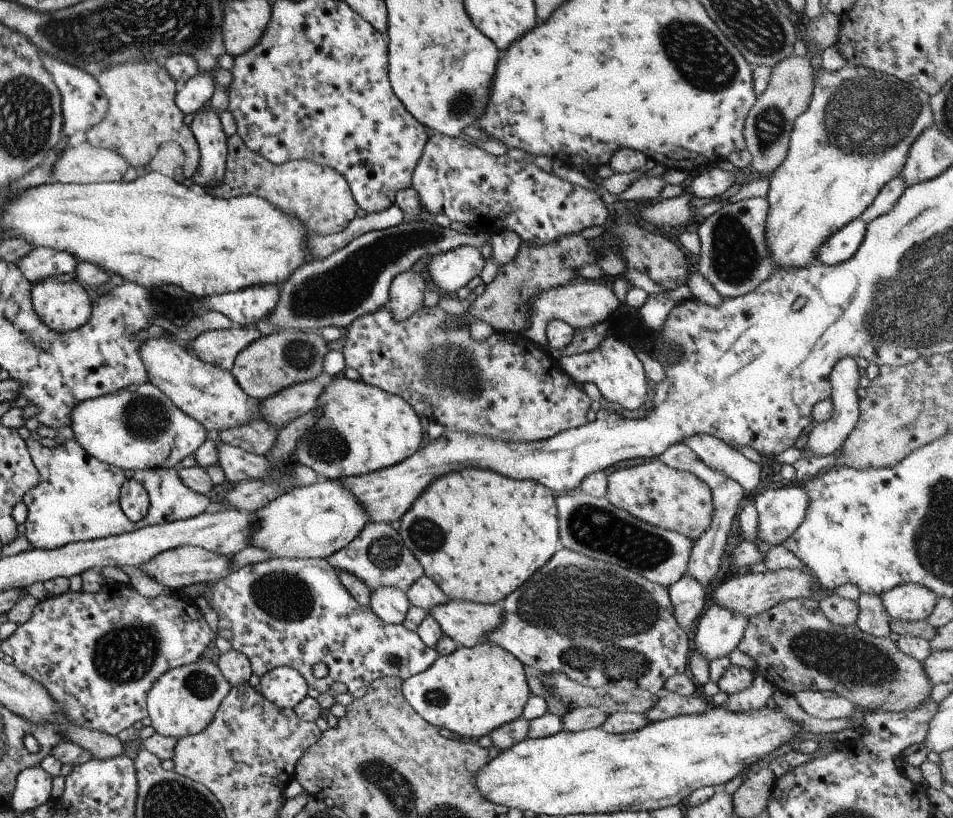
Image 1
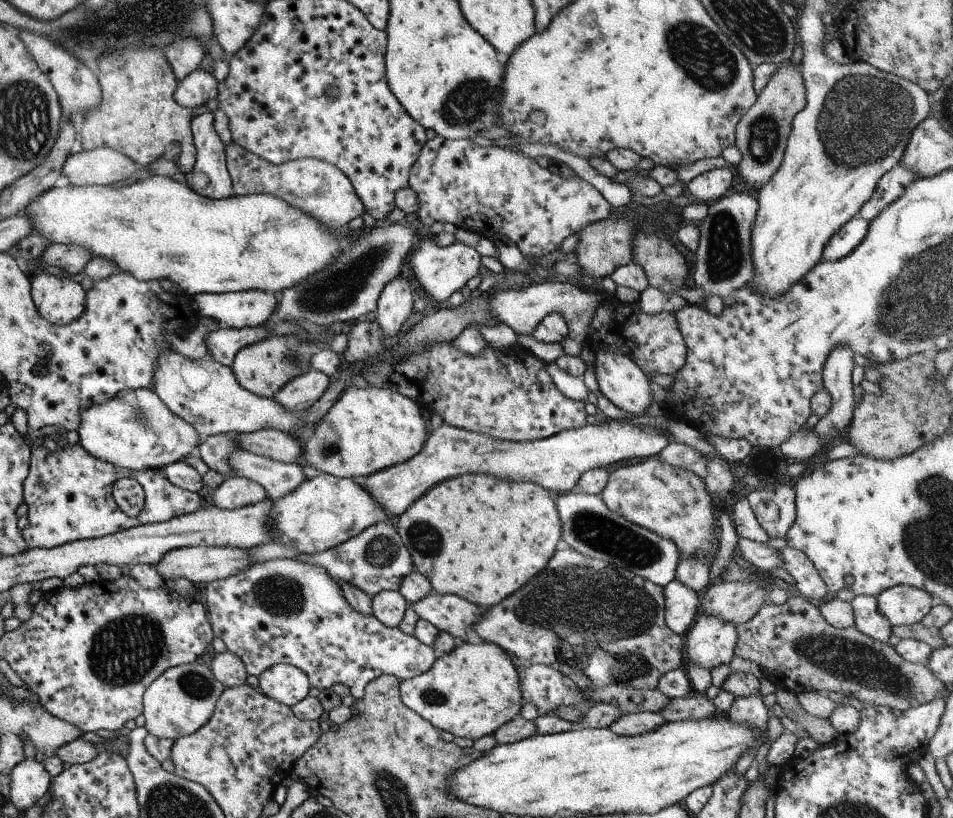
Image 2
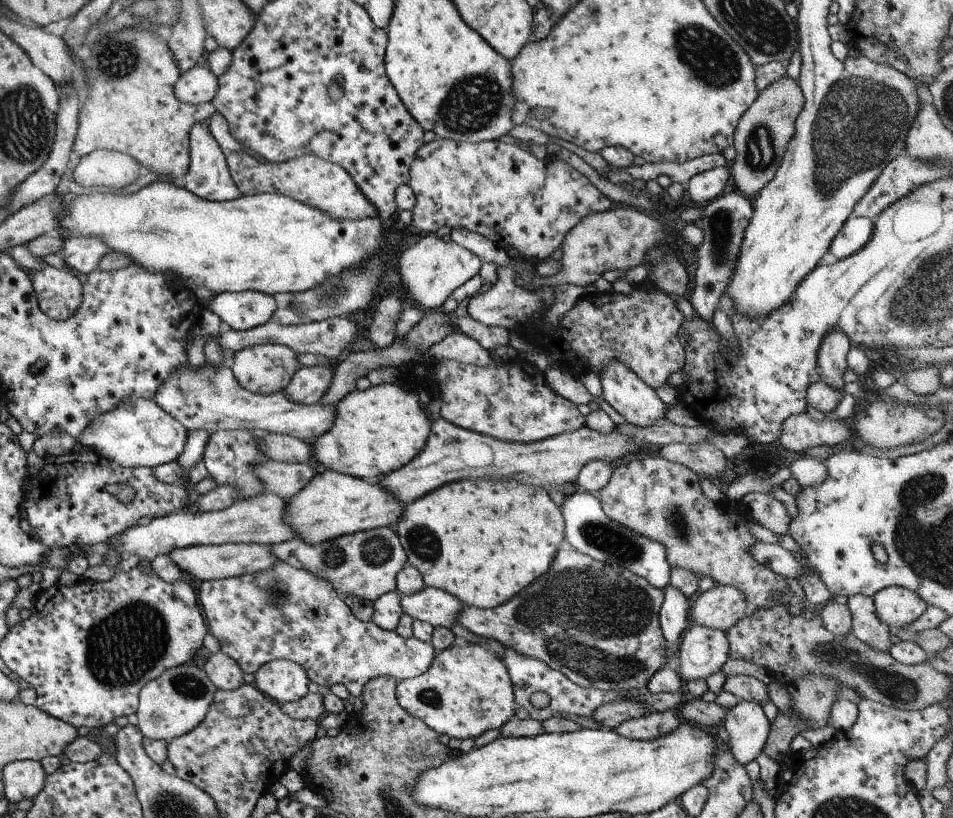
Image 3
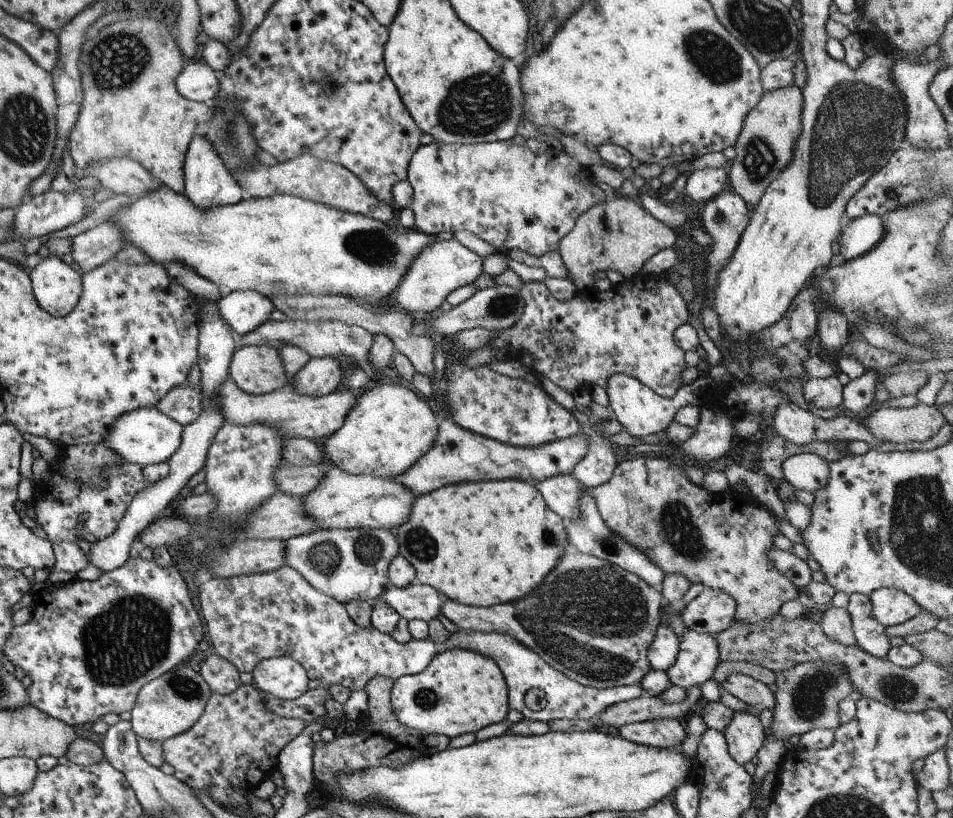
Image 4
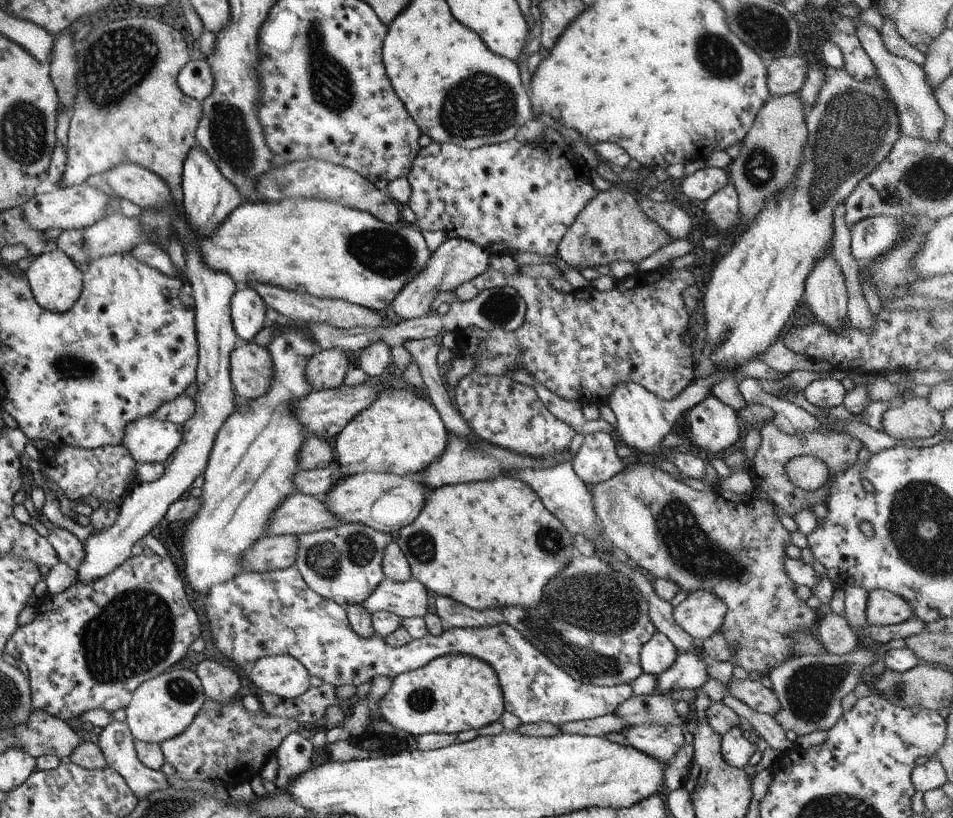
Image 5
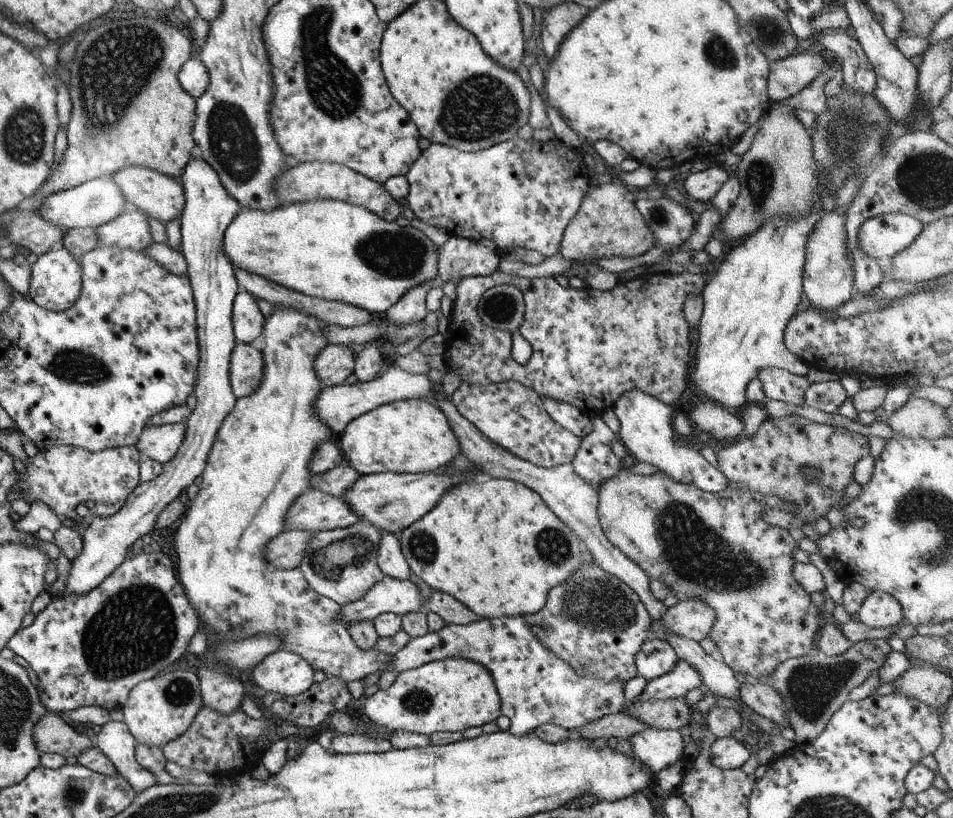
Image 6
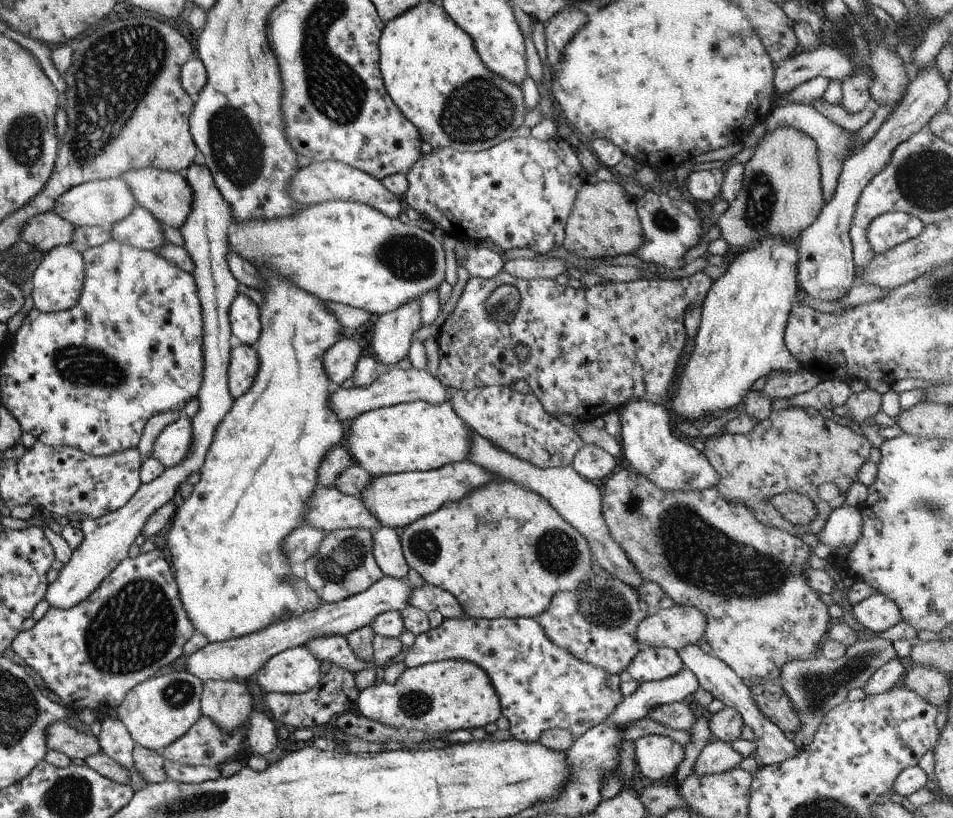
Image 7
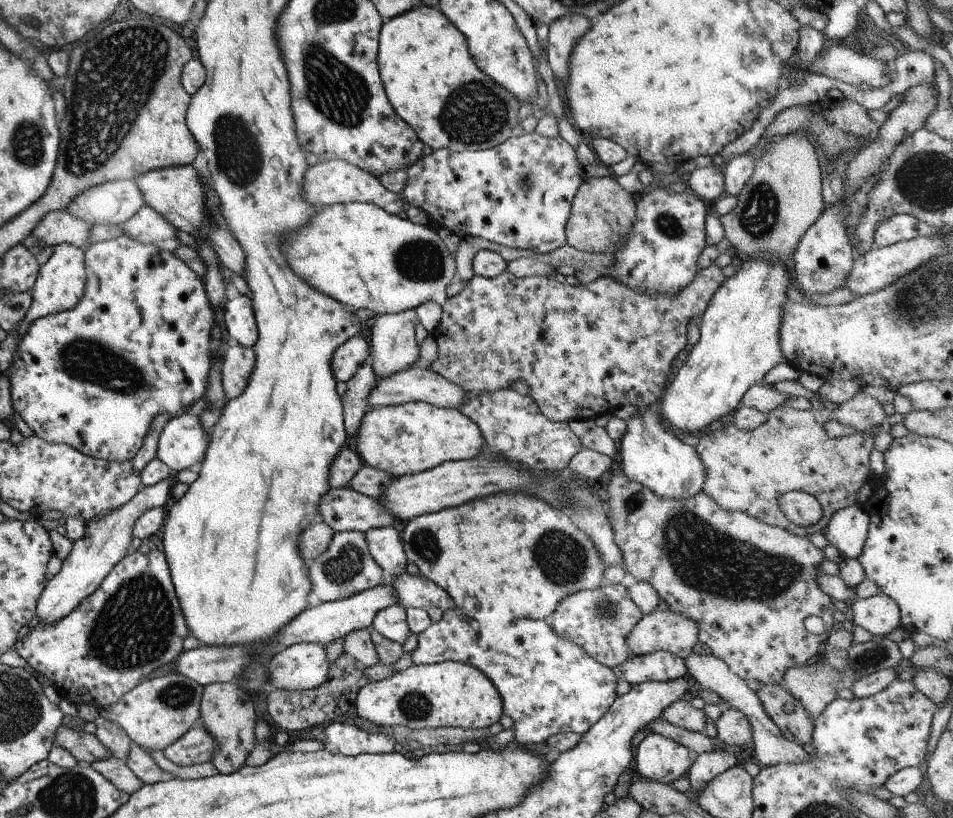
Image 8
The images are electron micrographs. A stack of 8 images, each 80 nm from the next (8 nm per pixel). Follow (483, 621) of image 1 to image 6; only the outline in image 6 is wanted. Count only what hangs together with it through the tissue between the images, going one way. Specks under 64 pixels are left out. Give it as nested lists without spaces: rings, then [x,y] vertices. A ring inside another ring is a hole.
[[[383,576],[358,601],[341,605],[338,619],[346,628],[355,621],[372,621],[381,613],[414,613],[421,610],[421,599],[413,582]]]

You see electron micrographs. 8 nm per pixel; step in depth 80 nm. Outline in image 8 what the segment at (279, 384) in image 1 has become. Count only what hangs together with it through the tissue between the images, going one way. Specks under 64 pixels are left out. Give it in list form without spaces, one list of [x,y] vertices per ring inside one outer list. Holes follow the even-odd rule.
[[[231,346],[224,350],[221,362],[221,382],[226,400],[239,396],[253,370],[254,352],[252,347]]]

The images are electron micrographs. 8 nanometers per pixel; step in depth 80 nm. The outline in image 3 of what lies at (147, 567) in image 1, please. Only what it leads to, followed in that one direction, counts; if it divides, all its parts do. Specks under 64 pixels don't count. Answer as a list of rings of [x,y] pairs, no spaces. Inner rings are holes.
[[[271,544],[199,545],[172,550],[168,553],[168,556],[180,572],[187,572],[194,578],[193,583],[198,583],[205,580],[219,580],[227,577],[239,577],[244,574],[255,574],[260,570],[267,570],[278,561],[273,556],[271,548],[273,548]]]

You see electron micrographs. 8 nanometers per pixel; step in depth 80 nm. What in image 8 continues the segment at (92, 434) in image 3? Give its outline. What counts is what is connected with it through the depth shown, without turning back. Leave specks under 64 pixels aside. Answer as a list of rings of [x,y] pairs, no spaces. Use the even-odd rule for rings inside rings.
[[[187,414],[171,417],[161,429],[156,444],[156,458],[159,459],[171,472],[179,470],[196,469],[203,460],[208,445],[208,434],[200,425],[198,416]]]

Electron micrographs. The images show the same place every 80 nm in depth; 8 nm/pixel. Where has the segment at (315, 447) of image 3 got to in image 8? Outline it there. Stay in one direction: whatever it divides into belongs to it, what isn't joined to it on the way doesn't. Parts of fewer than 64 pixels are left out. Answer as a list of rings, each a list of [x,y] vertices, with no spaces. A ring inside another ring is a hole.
[[[423,401],[375,407],[361,417],[355,433],[355,450],[363,464],[388,473],[391,477],[412,475],[432,469],[445,461],[460,461],[477,456],[483,443],[479,427],[457,409],[431,406]]]

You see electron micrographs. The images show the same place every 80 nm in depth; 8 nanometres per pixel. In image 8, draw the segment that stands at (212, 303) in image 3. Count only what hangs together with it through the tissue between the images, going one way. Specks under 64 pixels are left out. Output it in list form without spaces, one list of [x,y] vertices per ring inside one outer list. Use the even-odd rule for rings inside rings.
[[[238,295],[225,301],[222,313],[228,338],[233,338],[242,347],[252,347],[257,340],[258,332],[249,297]]]

